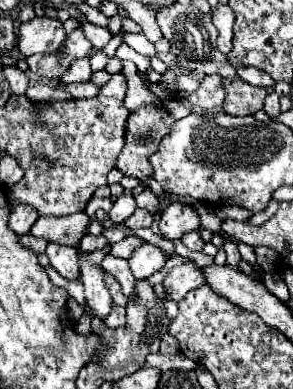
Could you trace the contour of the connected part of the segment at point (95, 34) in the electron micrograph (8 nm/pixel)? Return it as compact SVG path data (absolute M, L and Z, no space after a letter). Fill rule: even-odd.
M84 21L80 27L82 27L82 31L86 33L88 41L90 41L96 49L104 49L106 43L112 39L112 33L108 33L108 29L104 29L104 27L98 27L98 25L92 25L92 23L86 23L86 21Z

